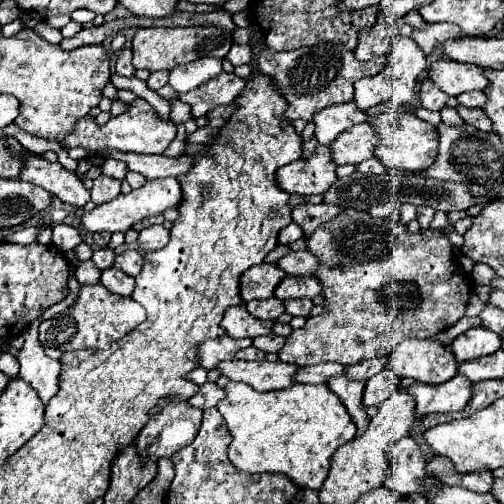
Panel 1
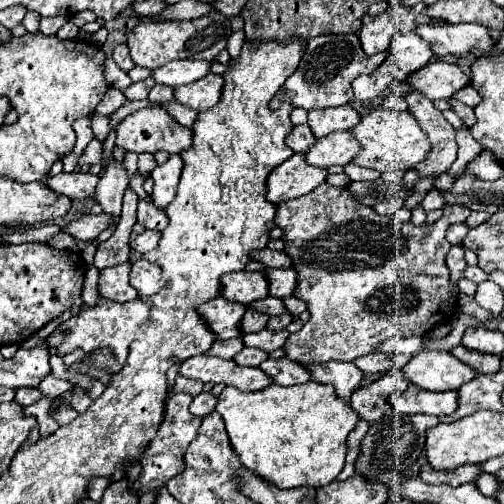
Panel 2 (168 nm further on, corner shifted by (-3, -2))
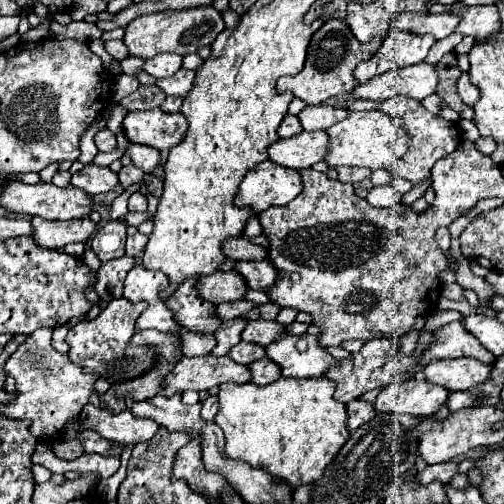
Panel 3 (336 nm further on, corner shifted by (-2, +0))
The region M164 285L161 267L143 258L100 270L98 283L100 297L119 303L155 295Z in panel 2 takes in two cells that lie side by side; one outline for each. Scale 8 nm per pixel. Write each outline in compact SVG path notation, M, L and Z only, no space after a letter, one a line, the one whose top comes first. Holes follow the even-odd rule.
M140 258L130 262L129 283L139 296L152 296L166 285L161 267Z
M130 262L100 270L99 295L114 302L129 302L139 298L138 292L129 283Z

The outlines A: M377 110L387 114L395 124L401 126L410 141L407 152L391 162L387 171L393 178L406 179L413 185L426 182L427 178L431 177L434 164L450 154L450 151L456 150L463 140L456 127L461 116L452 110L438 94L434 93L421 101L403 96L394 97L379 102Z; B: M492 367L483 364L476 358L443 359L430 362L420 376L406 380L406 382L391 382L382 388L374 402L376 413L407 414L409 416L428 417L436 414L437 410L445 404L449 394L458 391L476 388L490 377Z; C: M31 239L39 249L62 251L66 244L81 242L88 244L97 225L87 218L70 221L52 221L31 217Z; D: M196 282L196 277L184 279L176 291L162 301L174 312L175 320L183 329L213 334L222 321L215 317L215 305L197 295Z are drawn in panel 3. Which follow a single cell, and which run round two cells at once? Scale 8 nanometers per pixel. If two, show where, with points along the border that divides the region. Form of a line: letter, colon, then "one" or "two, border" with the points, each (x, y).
A: two, border (421, 101), (430, 111), (455, 123)
B: two, border (421, 377), (441, 385), (450, 393)
C: one
D: one

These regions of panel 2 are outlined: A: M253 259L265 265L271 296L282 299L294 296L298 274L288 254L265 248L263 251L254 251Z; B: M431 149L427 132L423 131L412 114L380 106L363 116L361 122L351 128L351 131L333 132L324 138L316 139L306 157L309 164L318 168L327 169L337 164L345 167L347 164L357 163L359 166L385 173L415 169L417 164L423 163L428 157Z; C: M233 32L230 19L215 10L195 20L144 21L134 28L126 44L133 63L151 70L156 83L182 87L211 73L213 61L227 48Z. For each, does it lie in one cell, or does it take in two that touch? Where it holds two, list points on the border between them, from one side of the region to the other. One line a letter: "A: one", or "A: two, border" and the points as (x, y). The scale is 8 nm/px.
A: two, border (293, 267), (279, 267), (265, 268)
B: two, border (351, 131), (361, 149), (354, 158), (354, 162)
C: two, border (212, 61), (210, 59), (192, 58), (174, 59), (151, 70)

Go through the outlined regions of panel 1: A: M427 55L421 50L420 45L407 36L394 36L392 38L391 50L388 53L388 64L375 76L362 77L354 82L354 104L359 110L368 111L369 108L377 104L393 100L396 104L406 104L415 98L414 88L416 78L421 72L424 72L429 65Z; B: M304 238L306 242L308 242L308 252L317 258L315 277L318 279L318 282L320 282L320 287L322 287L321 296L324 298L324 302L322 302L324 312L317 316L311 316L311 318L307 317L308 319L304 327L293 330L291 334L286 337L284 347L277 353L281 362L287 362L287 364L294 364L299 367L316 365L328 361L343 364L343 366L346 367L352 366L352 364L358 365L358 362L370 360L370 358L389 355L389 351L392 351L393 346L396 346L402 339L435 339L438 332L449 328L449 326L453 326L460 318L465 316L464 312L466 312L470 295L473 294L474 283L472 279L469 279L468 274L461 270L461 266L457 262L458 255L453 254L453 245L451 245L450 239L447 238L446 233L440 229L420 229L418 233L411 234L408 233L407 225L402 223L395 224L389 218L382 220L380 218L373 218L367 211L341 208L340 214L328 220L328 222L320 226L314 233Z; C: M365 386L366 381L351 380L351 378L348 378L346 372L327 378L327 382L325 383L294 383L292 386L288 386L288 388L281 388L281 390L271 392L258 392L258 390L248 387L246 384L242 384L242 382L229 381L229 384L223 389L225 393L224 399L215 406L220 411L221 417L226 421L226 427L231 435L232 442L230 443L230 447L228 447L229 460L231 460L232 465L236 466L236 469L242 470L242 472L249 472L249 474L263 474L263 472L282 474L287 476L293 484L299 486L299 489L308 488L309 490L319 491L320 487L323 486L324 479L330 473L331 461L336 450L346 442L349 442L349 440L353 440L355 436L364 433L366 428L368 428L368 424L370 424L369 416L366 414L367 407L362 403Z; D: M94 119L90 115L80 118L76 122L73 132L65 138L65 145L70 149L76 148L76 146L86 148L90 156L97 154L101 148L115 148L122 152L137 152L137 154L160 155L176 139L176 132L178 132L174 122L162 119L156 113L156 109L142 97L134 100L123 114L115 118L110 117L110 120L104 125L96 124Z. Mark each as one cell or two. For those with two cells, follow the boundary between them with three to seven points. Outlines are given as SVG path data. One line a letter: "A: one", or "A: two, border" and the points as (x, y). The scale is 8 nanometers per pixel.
A: one
B: one
C: two, border (325, 382), (347, 410), (356, 426), (357, 434)
D: one

